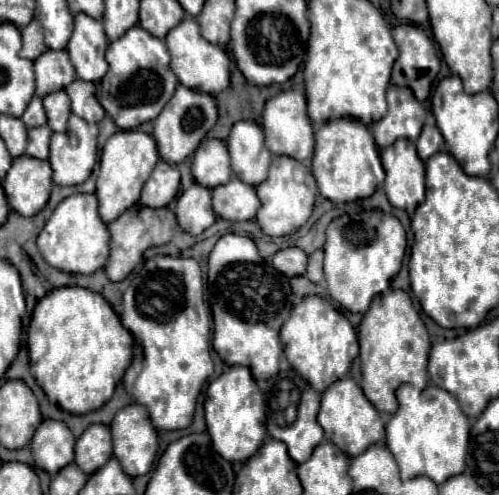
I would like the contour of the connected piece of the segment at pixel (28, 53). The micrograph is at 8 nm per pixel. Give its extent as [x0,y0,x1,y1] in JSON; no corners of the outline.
[21,20,47,60]

